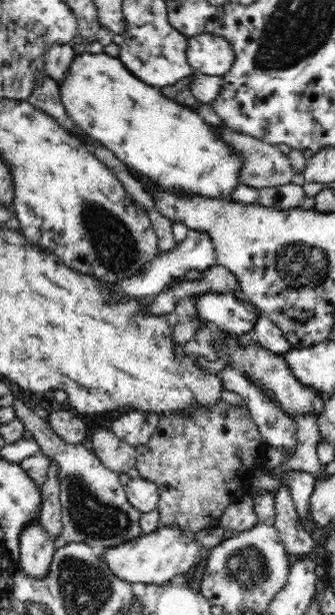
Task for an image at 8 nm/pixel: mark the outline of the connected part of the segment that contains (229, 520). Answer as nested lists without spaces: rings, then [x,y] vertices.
[[[245,497],[239,503],[230,503],[221,515],[220,526],[229,534],[242,532],[259,523],[257,510],[255,510],[255,500]]]

